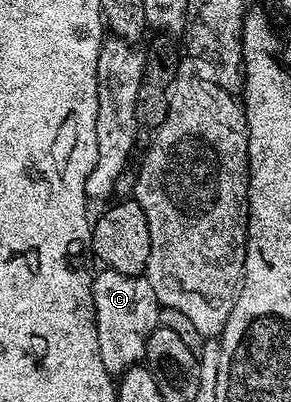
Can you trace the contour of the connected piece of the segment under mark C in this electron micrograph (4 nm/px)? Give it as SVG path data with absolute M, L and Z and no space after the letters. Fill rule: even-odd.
M105 269L99 270L99 272L95 279L93 276L90 283L90 301L94 312L94 340L98 346L98 362L101 370L107 376L118 377L123 371L135 366L145 356L146 341L159 326L158 310L160 304L152 293L146 278L137 275L121 275Z

